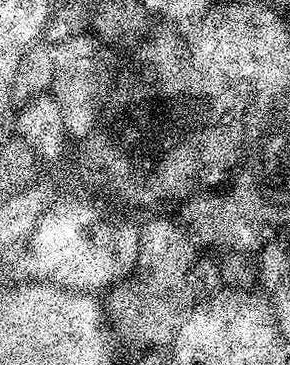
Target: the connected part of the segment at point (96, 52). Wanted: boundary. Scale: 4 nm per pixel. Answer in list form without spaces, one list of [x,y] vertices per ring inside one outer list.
[[[91,33],[82,36],[74,36],[74,40],[66,40],[61,46],[52,51],[54,56],[54,80],[52,81],[51,96],[58,100],[58,108],[62,112],[62,124],[66,124],[66,132],[69,139],[87,139],[95,130],[110,101],[110,95],[114,90],[114,78],[112,82],[112,58],[109,47],[105,46],[99,38]]]

